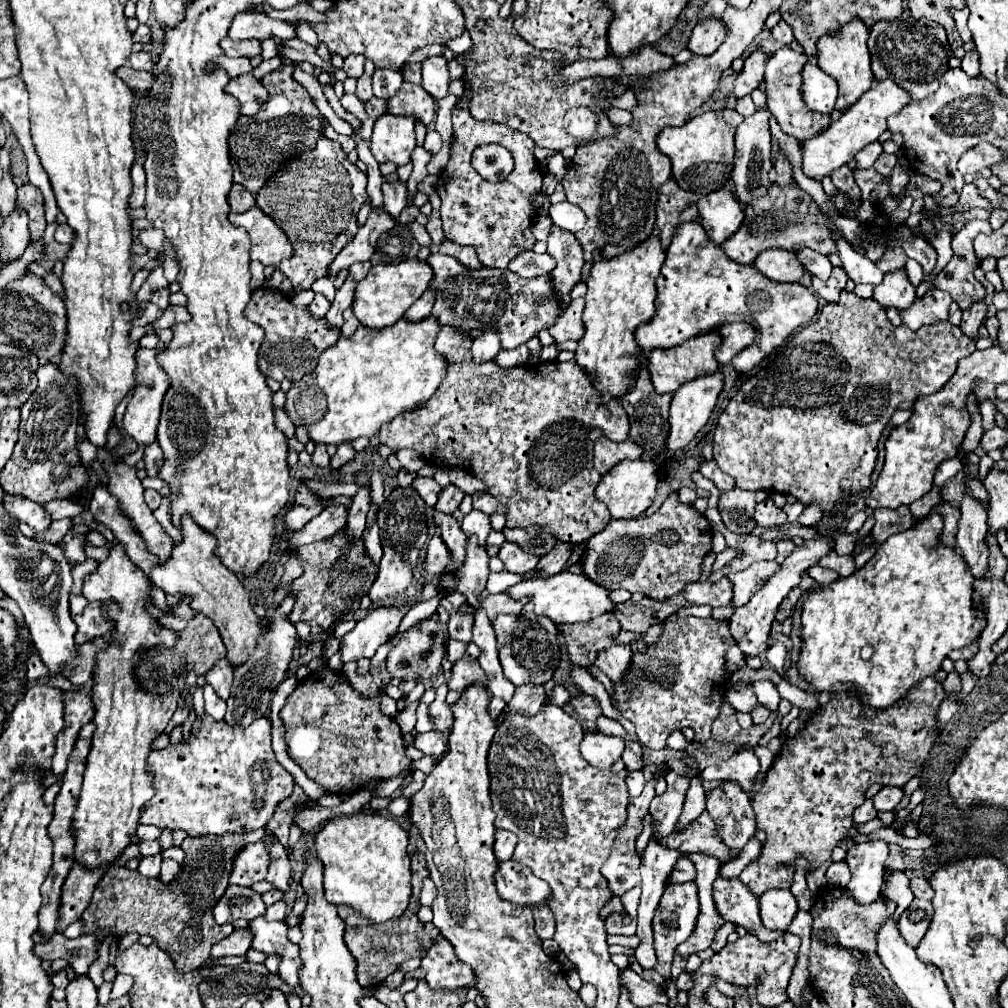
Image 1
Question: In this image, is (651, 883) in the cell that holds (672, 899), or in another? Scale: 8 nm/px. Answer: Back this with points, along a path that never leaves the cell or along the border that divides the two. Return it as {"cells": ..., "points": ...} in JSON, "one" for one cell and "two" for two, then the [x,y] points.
{"cells":"two","points":[[654,972],[657,957],[653,944],[652,921],[666,887]]}

